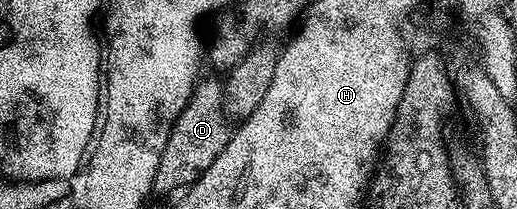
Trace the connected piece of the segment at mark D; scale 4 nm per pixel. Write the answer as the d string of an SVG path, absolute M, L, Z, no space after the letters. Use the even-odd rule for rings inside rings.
M200 79L185 110L181 110L181 114L177 114L177 122L173 122L169 142L165 142L165 150L161 150L161 162L157 162L154 191L178 193L190 188L202 172L213 166L217 154L221 154L221 150L225 150L225 146L231 140L233 128L227 123L229 117L223 108L222 83L218 79Z

